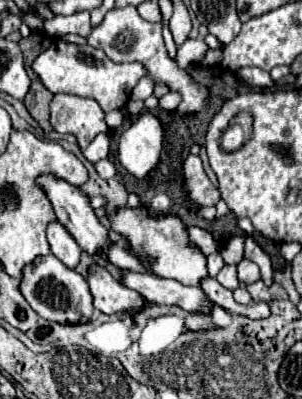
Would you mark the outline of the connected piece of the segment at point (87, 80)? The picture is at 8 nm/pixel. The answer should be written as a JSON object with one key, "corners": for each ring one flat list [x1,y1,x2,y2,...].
{"corners":[[55,42,45,50,35,62,33,62,35,74,41,78,45,88,53,94,75,94,97,100,97,104,103,108,103,112,119,110,127,100,139,78,145,76,145,70,141,64,117,64,107,58,107,54,101,48,91,46,77,46,67,42]]}

